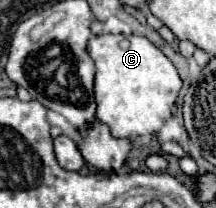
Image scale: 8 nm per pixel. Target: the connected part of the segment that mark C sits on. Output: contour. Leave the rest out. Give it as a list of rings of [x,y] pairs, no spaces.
[[[97,35],[89,41],[87,51],[97,67],[97,119],[109,127],[111,135],[127,139],[133,135],[151,137],[159,133],[171,117],[183,85],[175,65],[147,37],[139,35]]]

